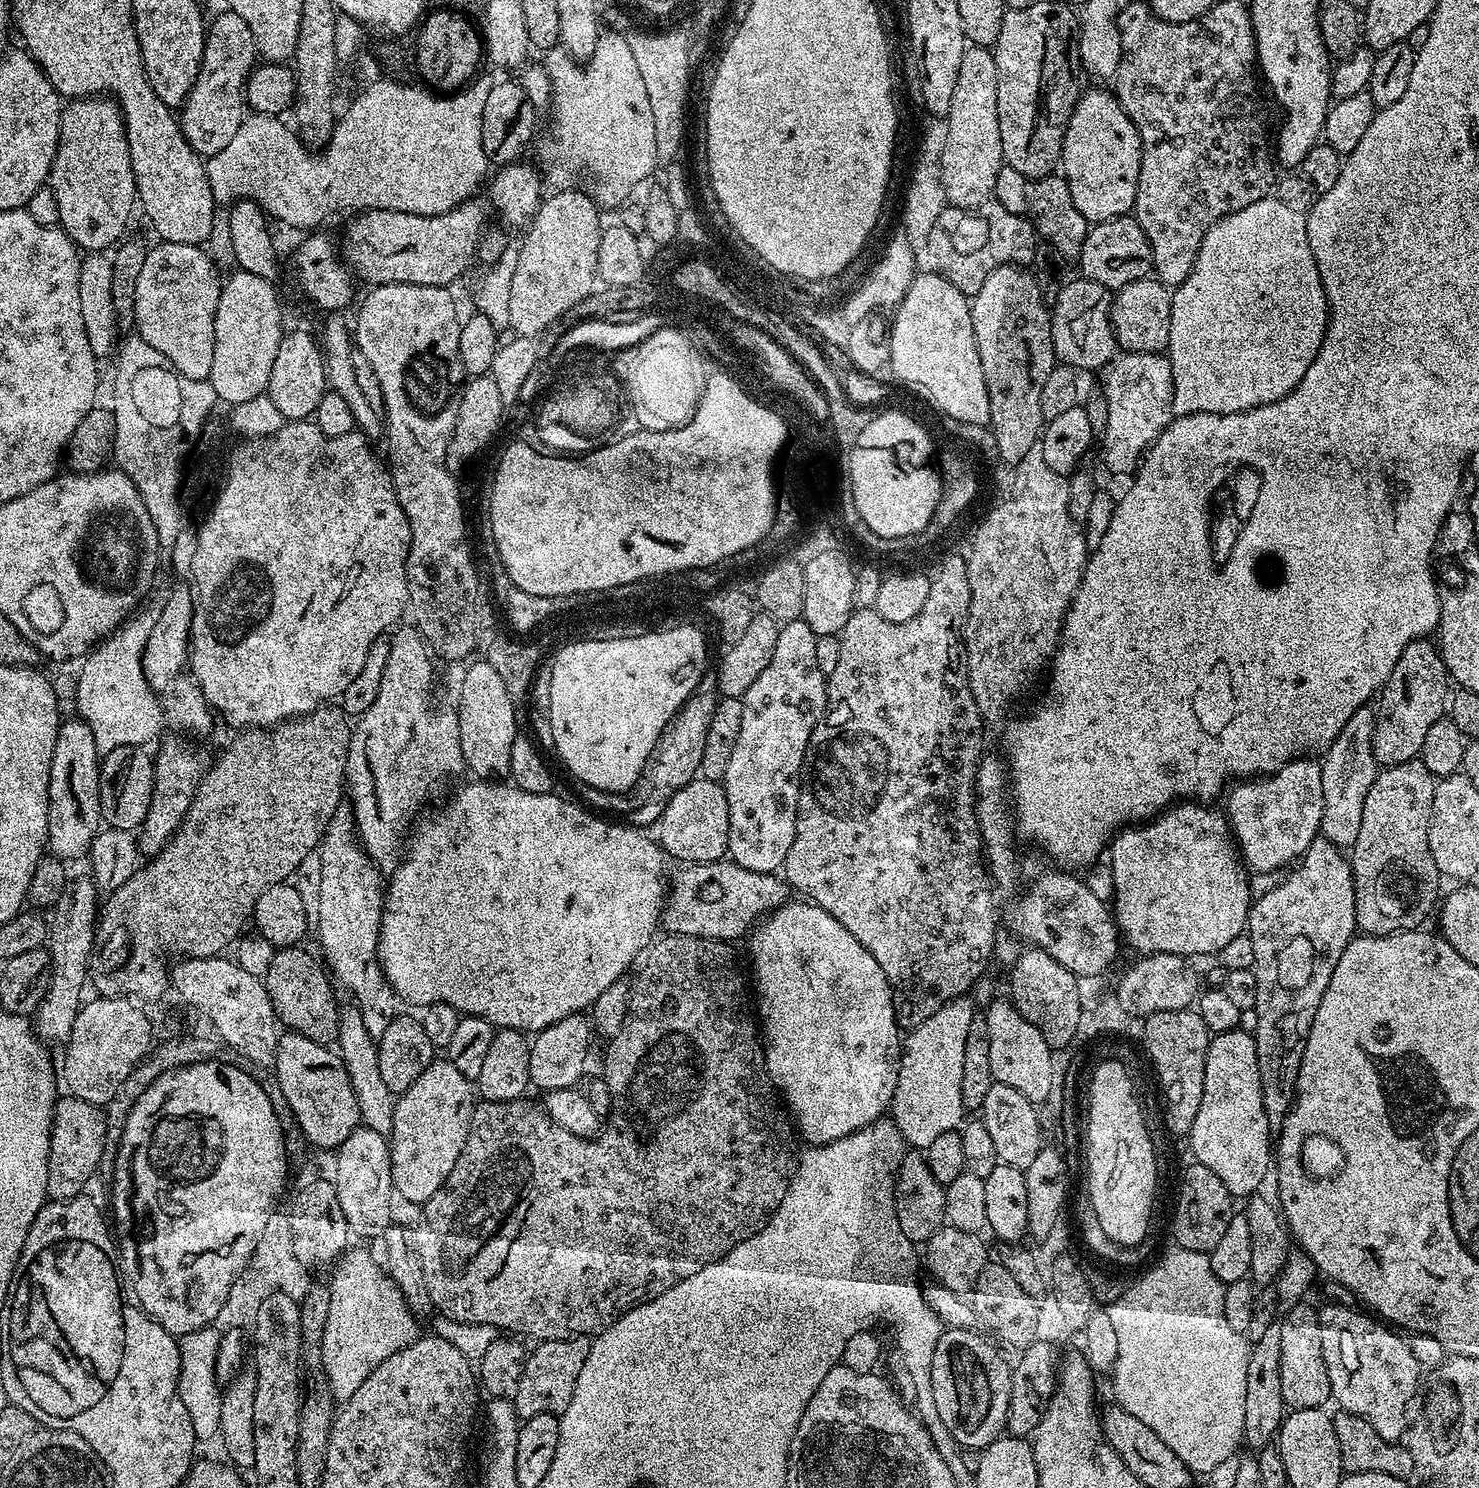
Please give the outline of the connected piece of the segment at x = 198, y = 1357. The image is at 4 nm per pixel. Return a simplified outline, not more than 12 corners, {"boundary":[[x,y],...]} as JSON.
{"boundary":[[221,1329],[179,1337],[178,1390],[197,1441],[216,1440]]}

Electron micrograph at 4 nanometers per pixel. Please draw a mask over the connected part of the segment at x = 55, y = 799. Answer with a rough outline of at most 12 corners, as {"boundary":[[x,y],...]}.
{"boundary":[[86,721],[54,742],[47,851],[87,857],[100,815],[101,753]]}

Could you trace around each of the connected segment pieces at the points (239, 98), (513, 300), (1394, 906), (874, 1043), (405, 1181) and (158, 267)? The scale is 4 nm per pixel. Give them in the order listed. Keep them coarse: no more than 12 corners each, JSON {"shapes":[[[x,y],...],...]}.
{"shapes":[[[207,21],[198,76],[178,112],[202,158],[246,115],[258,64],[250,26]],[[545,195],[519,241],[507,327],[539,337],[598,284],[601,209]],[[1417,758],[1370,786],[1350,849],[1356,926],[1419,929],[1442,877],[1437,777]],[[796,898],[751,933],[799,1135],[881,1119],[902,1029],[874,954]],[[436,1058],[393,1110],[392,1187],[422,1206],[466,1146],[473,1081]],[[156,243],[136,285],[137,335],[207,380],[223,288],[197,244]]]}

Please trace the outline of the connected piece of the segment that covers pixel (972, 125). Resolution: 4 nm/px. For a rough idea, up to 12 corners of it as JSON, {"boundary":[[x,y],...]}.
{"boundary":[[965,47],[941,156],[947,203],[989,203],[1005,167],[992,48]]}

